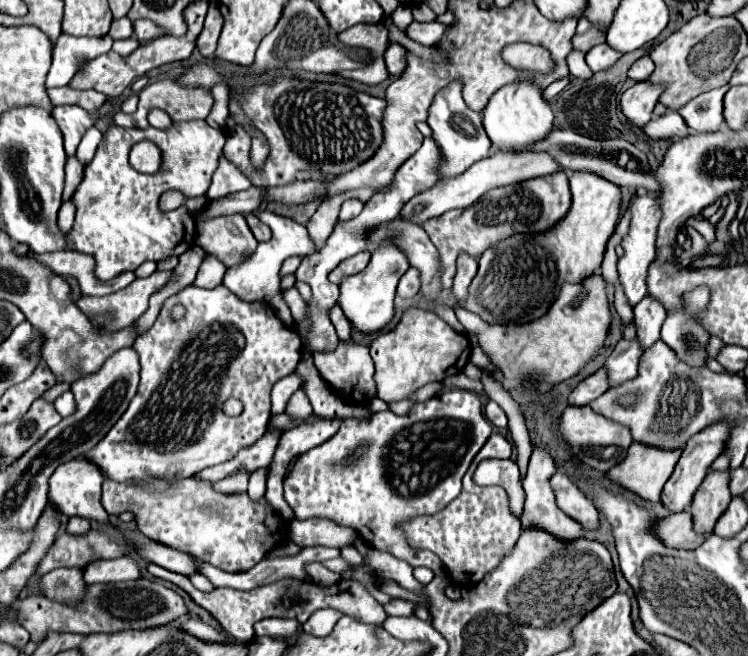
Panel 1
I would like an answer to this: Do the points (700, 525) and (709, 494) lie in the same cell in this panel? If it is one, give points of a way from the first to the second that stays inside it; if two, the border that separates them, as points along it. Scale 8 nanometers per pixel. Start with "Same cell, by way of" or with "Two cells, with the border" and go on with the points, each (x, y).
Same cell, by way of (705, 510)

